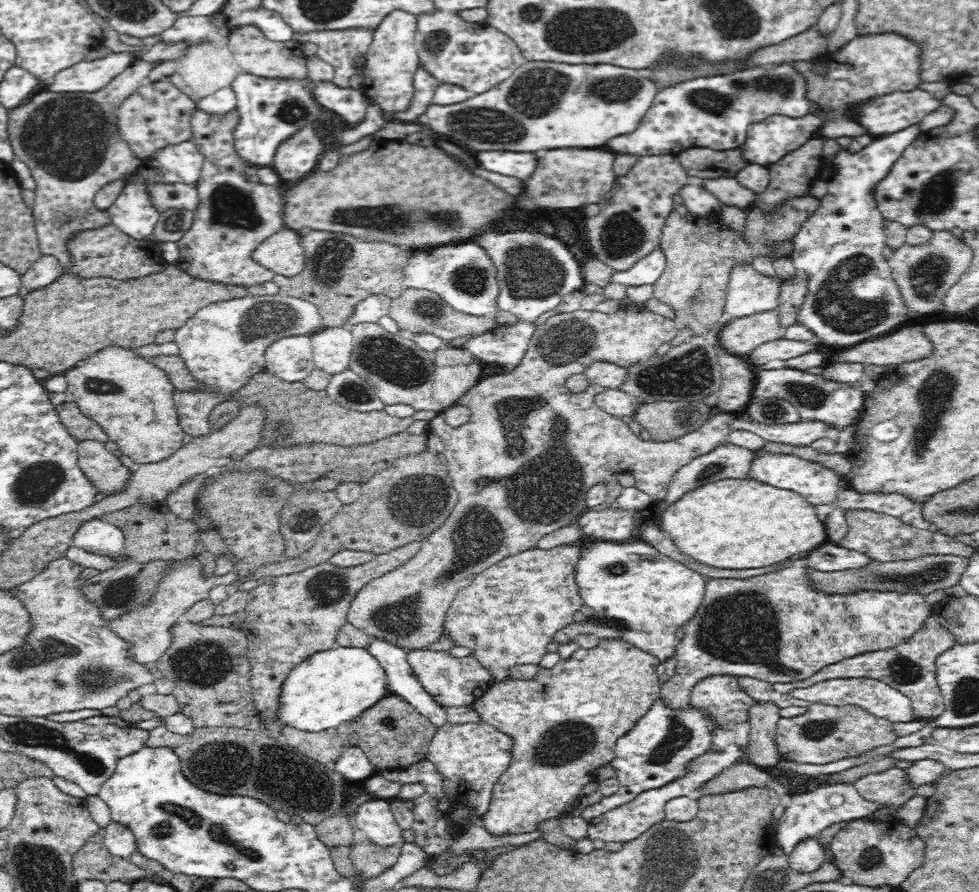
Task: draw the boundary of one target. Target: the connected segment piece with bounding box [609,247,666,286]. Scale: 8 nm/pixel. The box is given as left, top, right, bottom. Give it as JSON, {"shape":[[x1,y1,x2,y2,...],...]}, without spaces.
{"shape":[[658,247,629,270,616,271,614,275,609,276,609,280,625,286,653,285,664,273,665,266,664,253]]}

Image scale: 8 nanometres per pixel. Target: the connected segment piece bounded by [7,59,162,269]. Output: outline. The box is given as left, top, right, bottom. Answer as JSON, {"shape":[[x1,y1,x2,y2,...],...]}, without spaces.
{"shape":[[135,60,132,65,125,67,120,74,116,75,116,78,112,78,106,86,102,87,100,90,92,93,53,93,50,91,44,91,43,93,38,93,30,98,24,104,17,106,15,109,9,109,10,118,8,121,8,134,9,139,11,140,11,145,15,152,15,156,24,161,28,168,30,169,30,174,34,177,36,181,36,188,33,192,36,193,36,198,34,198,34,203,32,204,33,218,35,221,35,230,36,230,36,241,37,248,40,251,41,255,55,257,60,265,64,269,71,269,75,265,75,258,70,253,68,249,68,243,71,242,75,237,79,237,80,234,87,233,88,230,102,230,104,226,108,226,110,223,110,217,108,210,96,206,96,194,105,183,112,182,114,179,124,180,124,183,137,182,138,179,144,176,144,172,140,166,142,160,139,159,134,153,133,150,128,146,128,143,120,138,119,130,117,127,117,110,119,109,120,104,125,98,128,98,132,93,135,93,142,84,145,84,148,79,147,76,151,73,151,70,155,68,156,65,160,64,162,60,158,62,146,62,145,60]]}

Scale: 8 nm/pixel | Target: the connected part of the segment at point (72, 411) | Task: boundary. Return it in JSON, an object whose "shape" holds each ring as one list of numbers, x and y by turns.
{"shape":[[66,400,65,403,54,406,56,414,60,417,60,424,68,429,68,433,77,441,108,442,108,436,102,432,100,425,95,424,88,417,82,416,77,410,74,400]]}

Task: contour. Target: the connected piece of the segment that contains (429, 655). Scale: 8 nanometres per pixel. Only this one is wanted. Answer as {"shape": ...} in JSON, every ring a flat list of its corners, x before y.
{"shape":[[410,649,407,661,420,685,444,708,475,704,494,684,492,672,472,656,454,658,449,651]]}

